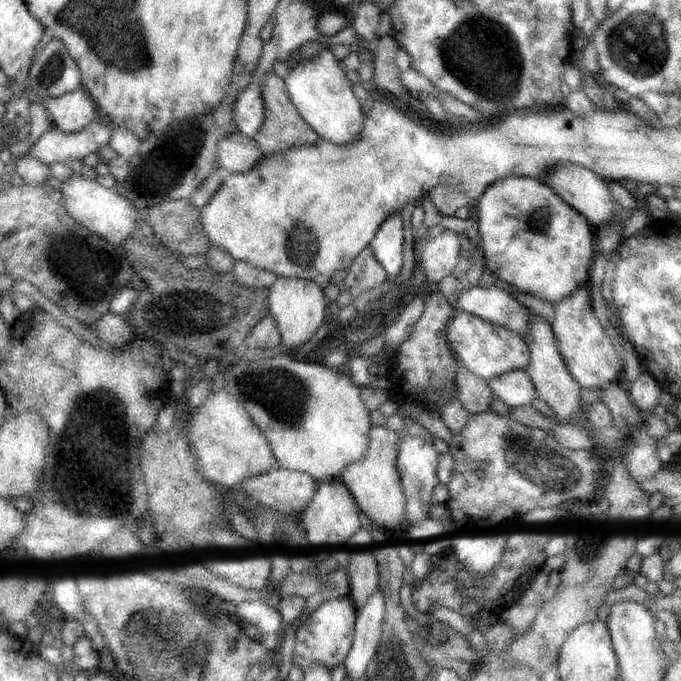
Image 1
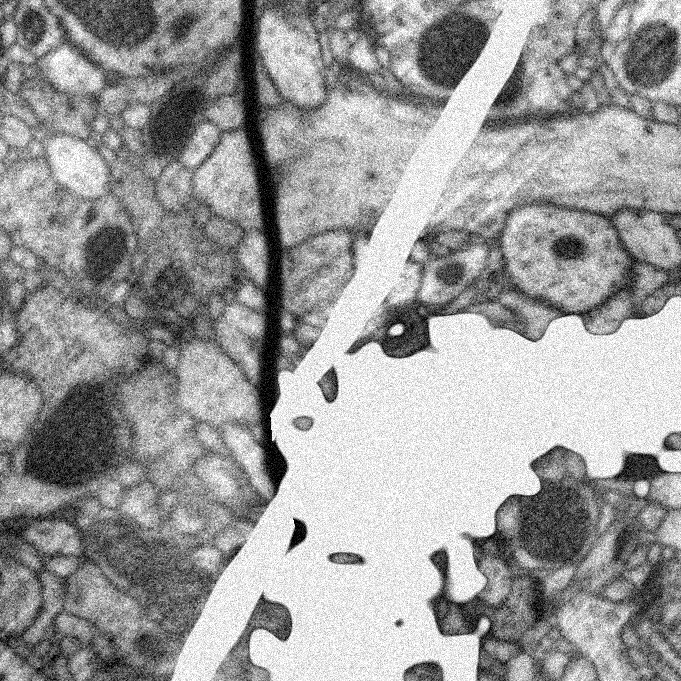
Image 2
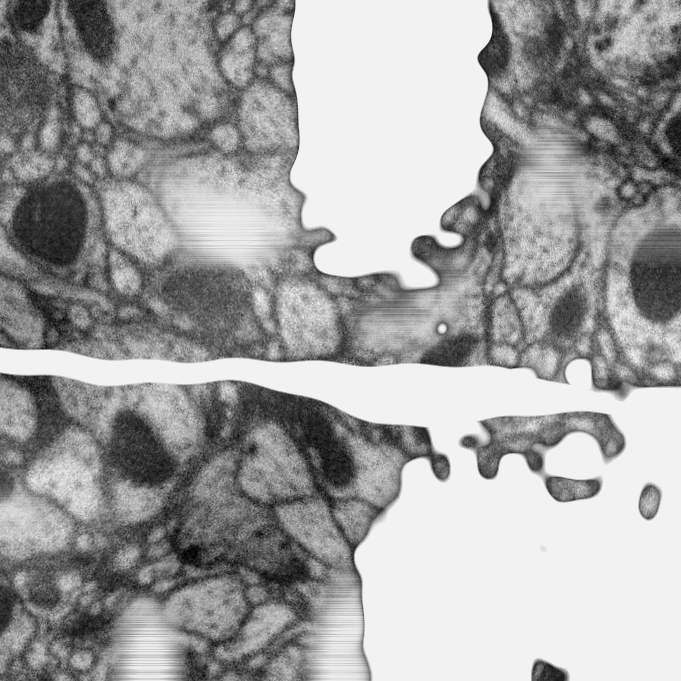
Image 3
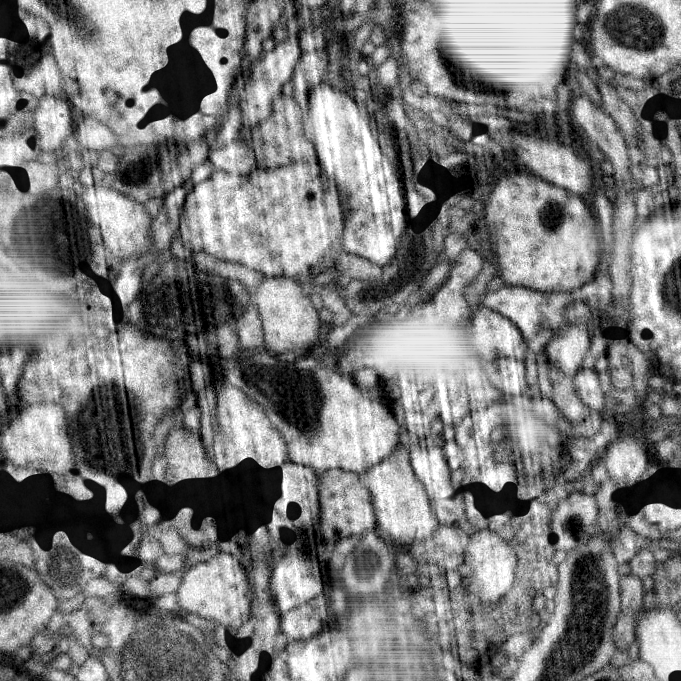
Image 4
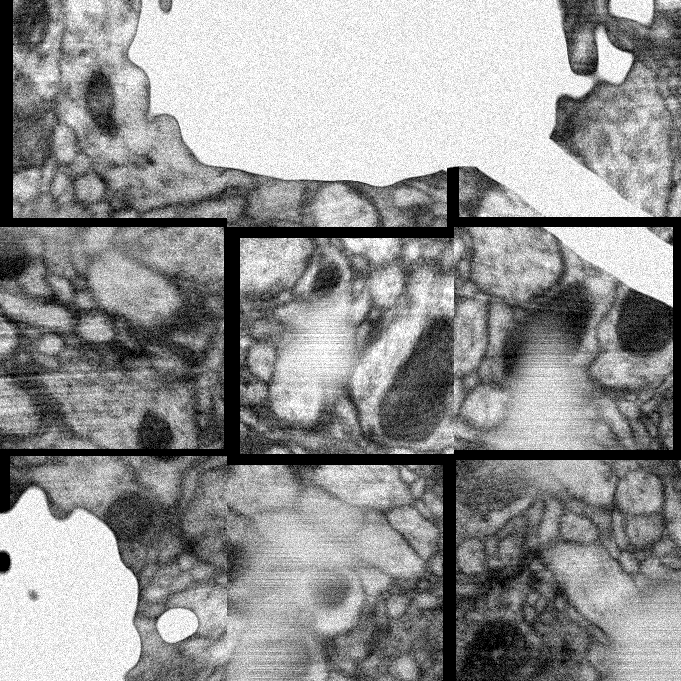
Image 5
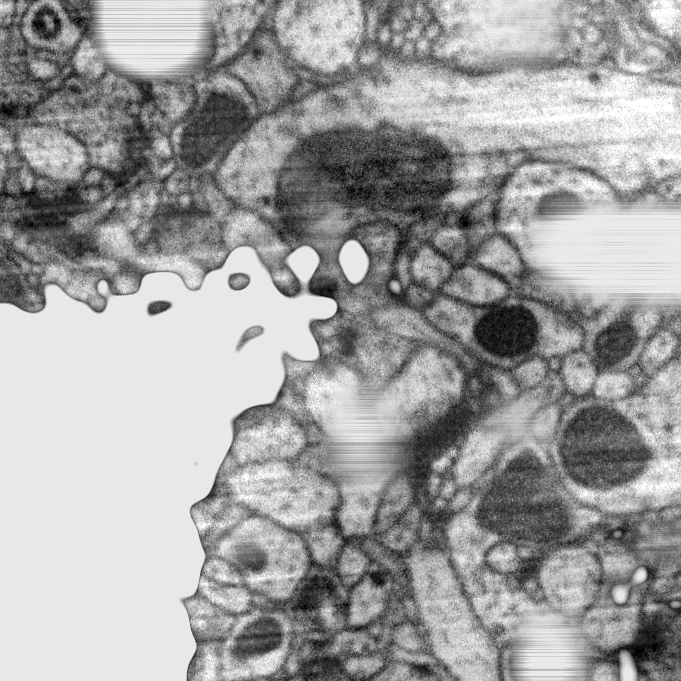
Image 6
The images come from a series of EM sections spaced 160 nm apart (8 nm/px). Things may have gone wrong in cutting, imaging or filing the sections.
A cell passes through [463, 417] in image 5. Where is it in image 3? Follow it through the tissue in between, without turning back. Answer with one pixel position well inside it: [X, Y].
[541, 362]

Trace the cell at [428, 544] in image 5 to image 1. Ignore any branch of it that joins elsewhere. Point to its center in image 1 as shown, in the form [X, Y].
[417, 461]

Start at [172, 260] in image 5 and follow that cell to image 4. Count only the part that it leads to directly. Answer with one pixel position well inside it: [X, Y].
[287, 222]

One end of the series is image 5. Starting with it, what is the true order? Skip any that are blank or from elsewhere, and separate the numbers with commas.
5, 3, 4, 1, 2, 6

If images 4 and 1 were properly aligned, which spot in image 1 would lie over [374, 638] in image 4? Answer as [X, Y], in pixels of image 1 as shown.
[368, 623]

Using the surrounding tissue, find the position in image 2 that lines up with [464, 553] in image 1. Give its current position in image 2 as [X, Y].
[480, 602]

